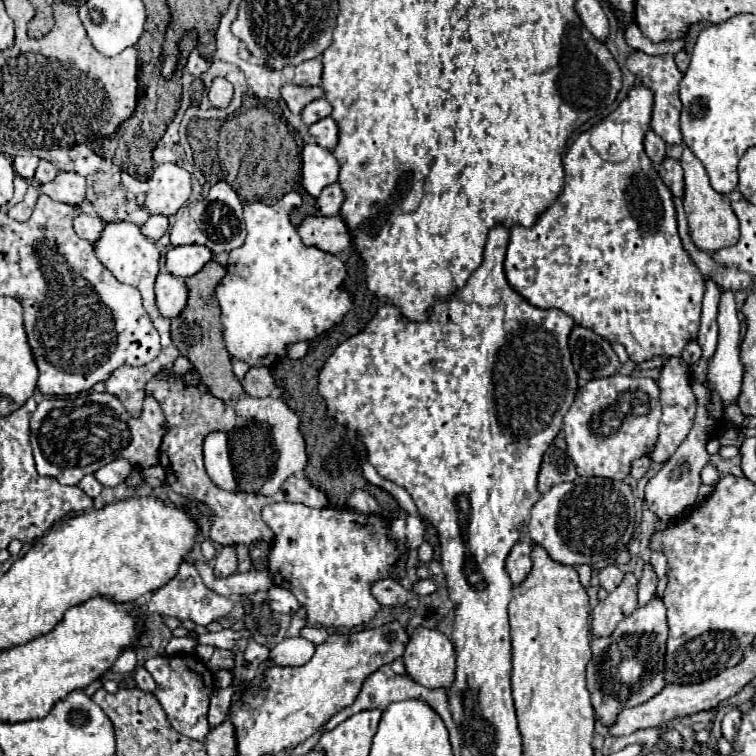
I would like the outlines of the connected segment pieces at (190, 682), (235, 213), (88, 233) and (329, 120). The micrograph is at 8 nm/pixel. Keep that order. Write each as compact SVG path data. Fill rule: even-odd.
M165 655L165 657L153 657L145 661L145 669L153 675L157 683L155 697L163 705L171 727L177 733L183 733L189 739L203 741L203 737L209 733L207 723L207 711L211 693L215 691L215 679L213 673L197 659L197 655Z
M219 181L217 185L211 187L211 191L205 199L187 203L183 207L179 219L175 221L175 225L171 227L169 233L171 233L173 247L197 243L197 245L207 245L213 253L237 249L239 245L243 245L243 241L247 237L245 221L243 221L243 205L241 205L239 195L225 181Z
M79 213L79 215L73 219L73 227L75 227L75 233L77 233L81 239L87 239L87 241L95 243L95 241L99 239L99 233L105 229L105 223L103 223L99 217L91 217L91 215Z
M325 117L325 119L317 121L317 123L313 123L309 127L309 133L311 133L311 137L315 139L317 145L321 145L321 147L325 147L329 151L339 143L339 127L337 127L333 117Z

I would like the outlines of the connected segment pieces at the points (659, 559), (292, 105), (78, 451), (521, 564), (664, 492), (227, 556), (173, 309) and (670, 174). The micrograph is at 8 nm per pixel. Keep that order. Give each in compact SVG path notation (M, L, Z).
M653 551L649 563L653 565L655 575L657 575L657 595L663 597L663 593L665 593L665 585L667 585L667 559L665 559L663 553Z
M287 83L281 89L281 95L287 101L287 107L291 109L291 113L301 113L303 107L309 105L311 101L325 97L323 87L301 87L301 85L293 85L293 83Z
M87 393L73 399L43 399L31 417L31 447L39 475L53 477L61 485L77 485L85 475L95 473L115 459L127 459L137 469L159 461L159 445L167 435L167 421L159 403L143 403L139 417L133 417L123 403L109 393Z
M521 541L511 549L505 567L513 585L519 585L521 581L527 579L527 573L531 573L531 565L533 565L531 551L533 551L533 545L529 541Z
M691 377L691 389L697 397L697 417L693 423L693 429L689 431L689 435L685 437L685 441L679 445L679 449L669 457L667 463L663 463L661 471L649 479L647 487L645 487L645 501L649 503L649 509L657 513L657 517L661 521L671 521L675 519L681 511L687 509L687 505L695 505L695 497L699 495L699 487L701 487L701 469L707 463L707 451L705 445L709 441L709 437L721 429L721 421L709 415L707 405L711 403L711 391L707 389L707 385L695 381L695 377Z
M225 545L221 549L221 553L215 559L215 573L219 577L229 577L233 573L237 573L237 551L233 545Z
M161 271L155 283L157 307L163 317L177 317L187 305L187 287L185 279L171 275L169 271Z
M667 157L667 159L659 165L657 171L659 171L661 181L669 187L671 195L673 195L673 197L683 197L683 169L681 169L681 163Z

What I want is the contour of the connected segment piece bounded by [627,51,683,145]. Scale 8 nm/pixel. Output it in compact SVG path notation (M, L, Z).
M633 51L627 59L627 69L635 73L643 85L647 85L653 95L655 95L655 105L653 105L653 117L651 117L651 129L669 145L681 145L683 137L679 131L679 113L681 113L681 99L679 99L679 81L681 81L681 71L677 69L673 55L641 55L639 51Z

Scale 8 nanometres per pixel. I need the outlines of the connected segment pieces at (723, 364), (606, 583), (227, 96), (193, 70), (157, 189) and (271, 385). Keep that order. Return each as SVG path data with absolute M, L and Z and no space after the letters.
M731 289L723 291L721 295L721 303L719 303L719 343L717 343L717 351L709 361L709 369L707 369L707 381L711 381L711 385L715 385L719 397L721 397L721 405L723 409L727 409L727 405L731 405L731 401L737 403L739 399L739 389L741 389L741 381L743 381L743 365L739 361L739 343L741 343L741 323L737 317L737 303L735 303L735 293Z
M607 565L599 573L599 581L601 581L601 587L605 591L613 591L623 581L623 571L619 571L617 565Z
M217 77L209 89L209 101L217 109L227 109L233 99L233 85L227 79Z
M193 51L193 53L189 55L189 59L187 59L185 69L187 69L191 75L199 77L199 75L203 75L203 73L209 69L209 61L205 61L197 51Z
M161 163L149 177L147 209L153 215L175 215L191 195L191 175L175 163Z
M253 367L253 369L249 369L249 373L243 377L241 383L243 383L245 393L251 395L251 397L267 397L277 387L269 367Z

